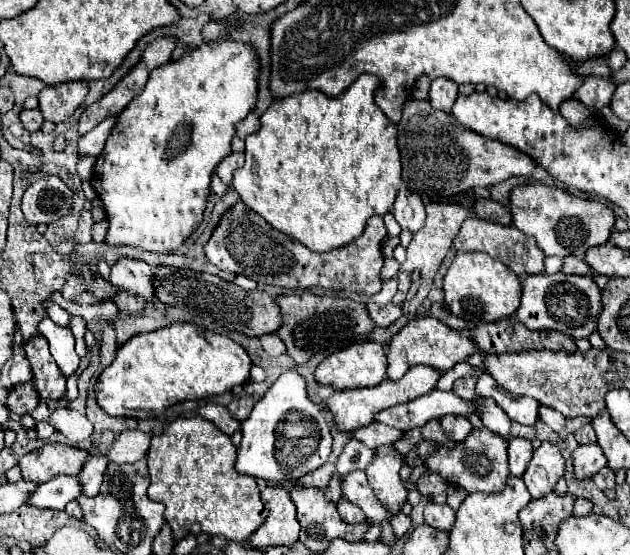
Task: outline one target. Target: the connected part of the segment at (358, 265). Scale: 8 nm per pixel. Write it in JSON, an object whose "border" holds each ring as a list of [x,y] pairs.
{"border":[[[237,202],[227,212],[219,216],[219,224],[213,230],[211,238],[205,244],[205,256],[211,264],[225,272],[243,274],[257,284],[273,284],[293,290],[305,290],[313,286],[329,288],[335,292],[357,292],[357,294],[377,294],[381,290],[379,270],[383,266],[381,246],[387,236],[381,216],[371,216],[363,234],[325,254],[309,252],[299,240],[291,240],[287,234],[275,230],[265,218],[247,208],[243,202]]]}

